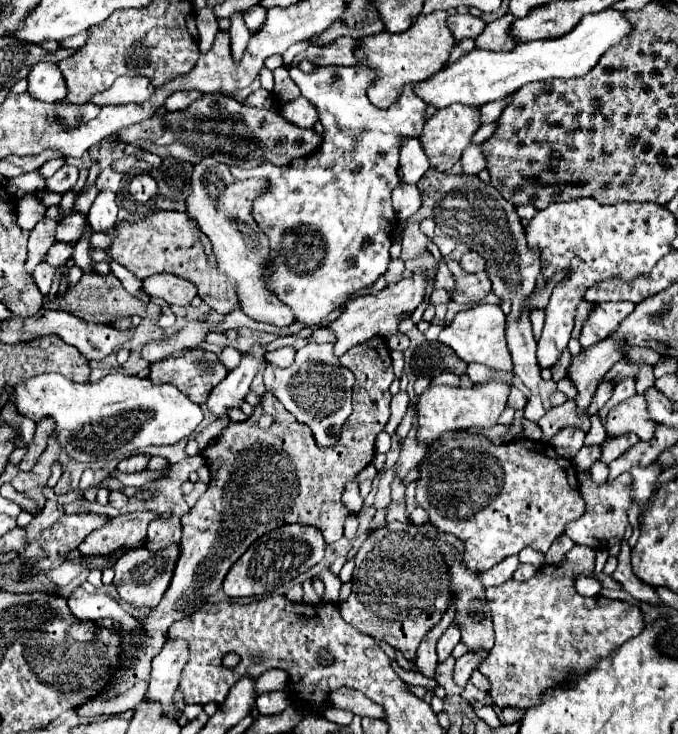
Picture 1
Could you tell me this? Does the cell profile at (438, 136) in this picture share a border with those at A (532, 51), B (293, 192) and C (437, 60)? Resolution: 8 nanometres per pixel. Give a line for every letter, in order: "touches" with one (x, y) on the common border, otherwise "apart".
A: touches (459, 103)
B: touches (422, 128)
C: apart

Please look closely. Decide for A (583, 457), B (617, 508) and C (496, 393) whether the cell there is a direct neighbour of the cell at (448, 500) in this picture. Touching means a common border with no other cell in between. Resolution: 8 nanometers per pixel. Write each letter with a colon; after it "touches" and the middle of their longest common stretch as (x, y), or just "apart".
A: touches (573, 465)
B: touches (583, 502)
C: touches (444, 435)

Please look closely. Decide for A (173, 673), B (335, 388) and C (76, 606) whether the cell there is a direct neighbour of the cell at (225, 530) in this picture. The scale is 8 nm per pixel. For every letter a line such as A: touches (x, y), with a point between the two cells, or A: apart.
A: touches (150, 667)
B: touches (307, 424)
C: touches (121, 624)

